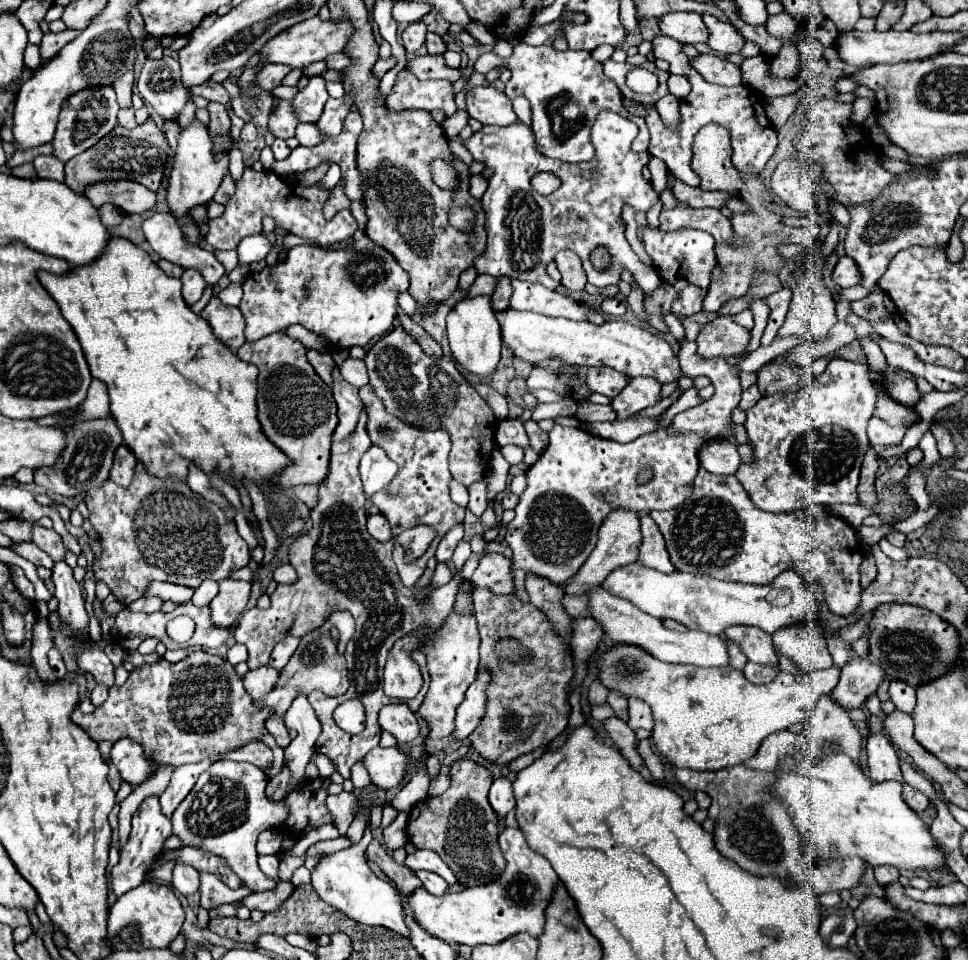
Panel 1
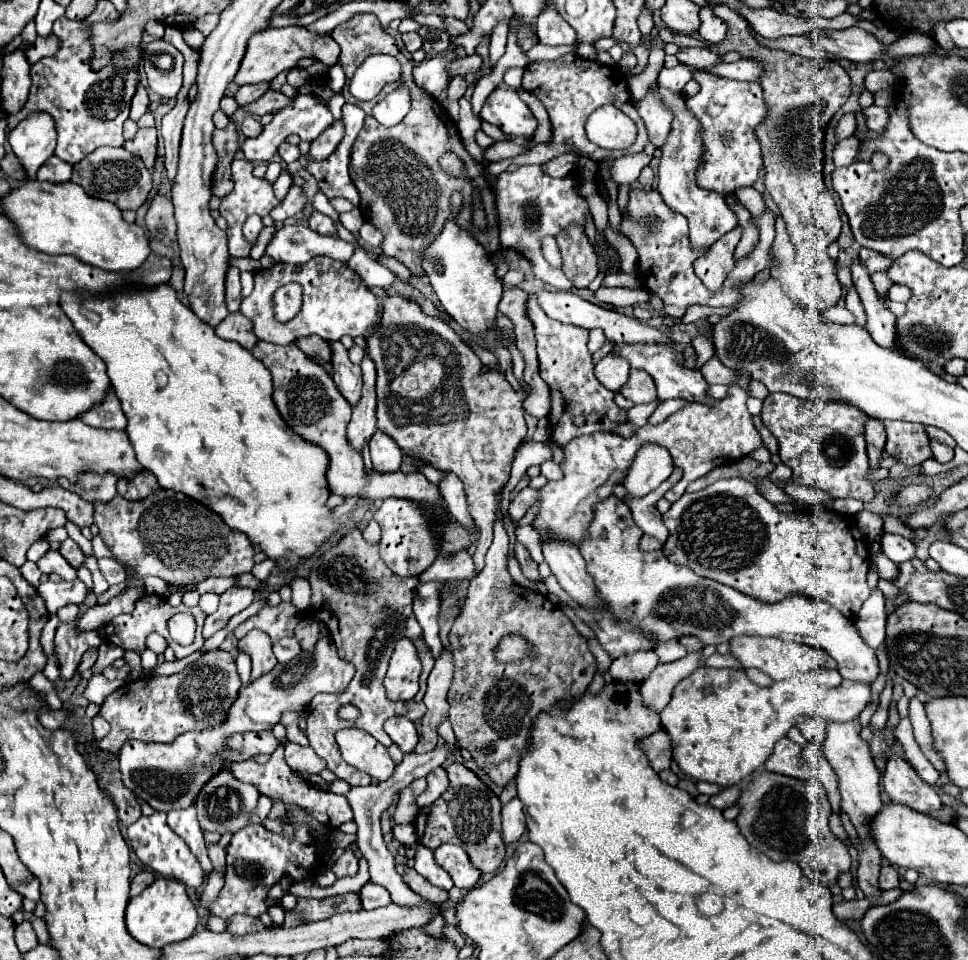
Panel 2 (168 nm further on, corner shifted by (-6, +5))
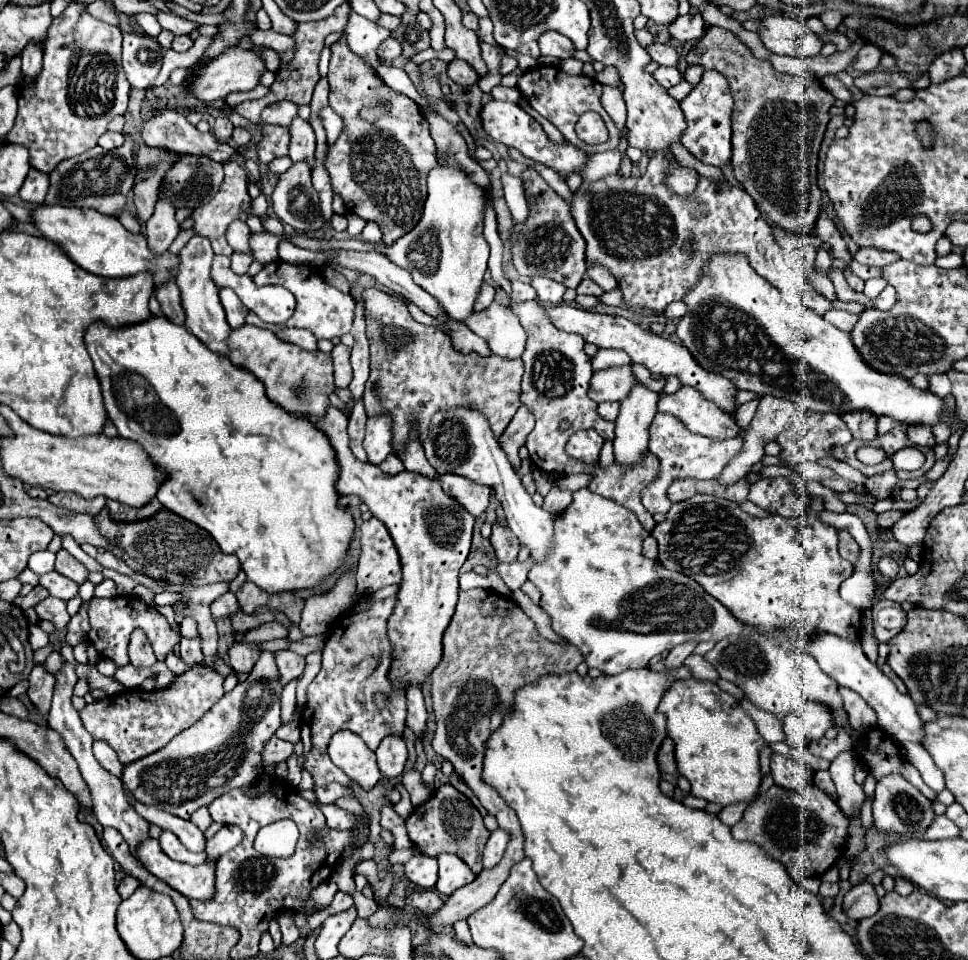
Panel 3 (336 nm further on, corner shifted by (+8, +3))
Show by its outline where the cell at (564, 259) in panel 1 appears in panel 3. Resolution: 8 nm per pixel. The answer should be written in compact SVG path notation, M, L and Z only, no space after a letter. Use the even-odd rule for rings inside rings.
M527 167L521 173L525 195L529 195L529 217L523 223L511 225L511 253L513 265L519 275L527 277L549 277L565 287L577 289L587 269L585 263L585 239L577 231L573 217L569 215L569 205L545 183L545 179Z

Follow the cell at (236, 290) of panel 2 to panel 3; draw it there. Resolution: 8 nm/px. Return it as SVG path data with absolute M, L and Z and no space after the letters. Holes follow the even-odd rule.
M229 289L219 291L219 297L221 297L221 303L223 303L223 307L225 307L229 325L231 325L233 329L243 327L243 325L245 325L245 317L247 317L249 311L247 311L247 307L241 303L241 299L239 299L233 291L229 291Z

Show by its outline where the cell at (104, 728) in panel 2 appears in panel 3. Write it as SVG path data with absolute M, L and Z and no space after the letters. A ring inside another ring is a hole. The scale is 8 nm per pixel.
M95 741L93 743L93 753L95 753L95 759L115 777L121 779L123 773L123 765L119 763L117 759L117 753L105 743L105 741Z

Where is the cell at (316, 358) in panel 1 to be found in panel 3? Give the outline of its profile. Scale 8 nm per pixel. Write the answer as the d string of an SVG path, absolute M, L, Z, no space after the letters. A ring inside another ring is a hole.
M279 329L275 335L281 341L289 341L289 343L299 345L301 349L307 349L307 351L317 349L317 339L313 337L311 331L305 331L305 329Z

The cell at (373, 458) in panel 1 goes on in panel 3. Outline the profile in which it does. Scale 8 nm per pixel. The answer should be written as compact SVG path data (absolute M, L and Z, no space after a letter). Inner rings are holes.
M377 415L377 417L369 417L367 419L367 427L365 427L365 449L367 449L367 457L373 465L379 465L389 453L393 453L391 447L391 439L393 439L393 419L389 419L391 415Z

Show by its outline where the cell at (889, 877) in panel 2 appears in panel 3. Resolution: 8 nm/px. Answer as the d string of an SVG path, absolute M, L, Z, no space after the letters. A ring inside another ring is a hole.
M869 883L855 885L843 897L843 909L845 909L845 915L853 921L861 921L865 917L875 915L879 909L879 897L875 893L875 887Z

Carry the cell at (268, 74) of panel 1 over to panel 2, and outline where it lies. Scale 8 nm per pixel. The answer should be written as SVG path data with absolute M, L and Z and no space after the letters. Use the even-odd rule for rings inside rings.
M267 81L255 83L255 85L243 85L243 87L235 93L235 99L237 99L239 105L247 105L247 103L259 99L267 89L269 89L269 83L267 83Z

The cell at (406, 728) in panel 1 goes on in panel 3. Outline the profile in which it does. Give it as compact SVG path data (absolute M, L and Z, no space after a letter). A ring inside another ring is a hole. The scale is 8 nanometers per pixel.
M385 737L385 741L375 753L377 753L377 767L383 779L391 781L403 773L407 761L407 747L401 737Z

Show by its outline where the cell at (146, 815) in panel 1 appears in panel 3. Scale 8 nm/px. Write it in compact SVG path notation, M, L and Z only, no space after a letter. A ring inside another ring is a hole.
M149 837L149 843L141 847L139 861L149 873L165 881L171 889L179 891L187 899L211 901L215 897L215 859L205 859L205 863L197 867L177 863L159 849L157 839Z

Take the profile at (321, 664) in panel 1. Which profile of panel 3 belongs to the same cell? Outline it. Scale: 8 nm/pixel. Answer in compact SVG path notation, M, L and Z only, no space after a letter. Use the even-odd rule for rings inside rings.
M261 655L253 671L249 673L249 679L245 683L239 683L231 693L225 693L225 697L197 725L173 737L169 745L165 745L161 751L125 767L123 787L129 793L133 793L135 799L141 799L141 803L161 807L163 811L169 811L183 819L191 819L193 811L209 805L213 799L233 789L253 785L263 765L261 751L265 743L273 737L273 733L281 727L281 701L279 701L281 689L283 687L277 679L277 667L263 665L263 655Z

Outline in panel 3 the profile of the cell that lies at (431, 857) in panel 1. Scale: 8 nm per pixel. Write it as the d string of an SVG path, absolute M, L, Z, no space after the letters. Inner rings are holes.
M441 853L439 857L439 881L435 885L435 889L449 897L453 891L457 891L459 887L471 883L475 879L475 873L469 871L469 867L465 867L465 863L451 853Z

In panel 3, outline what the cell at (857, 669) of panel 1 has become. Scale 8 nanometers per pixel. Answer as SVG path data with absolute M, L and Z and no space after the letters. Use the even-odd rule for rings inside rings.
M805 703L783 719L785 743L793 749L807 749L815 739L821 739L823 733L833 727L833 715L821 703Z

